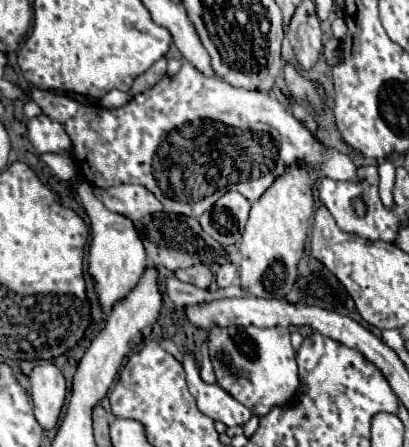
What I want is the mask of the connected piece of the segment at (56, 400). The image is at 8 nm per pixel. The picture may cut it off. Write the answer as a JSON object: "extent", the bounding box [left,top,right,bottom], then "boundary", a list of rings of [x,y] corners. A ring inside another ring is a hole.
{"extent":[32,361,66,431],"boundary":[[[40,361],[32,373],[32,401],[34,401],[34,417],[42,429],[50,431],[56,427],[60,411],[66,401],[66,383],[58,367],[50,361]]]}

